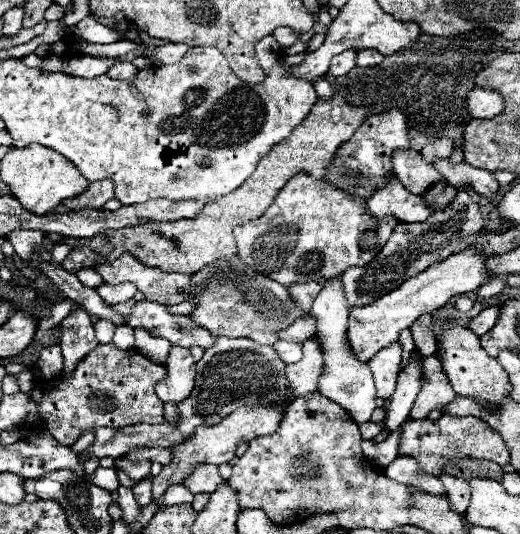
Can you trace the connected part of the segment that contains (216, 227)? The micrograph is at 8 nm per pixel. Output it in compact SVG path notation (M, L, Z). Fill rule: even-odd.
M333 98L331 102L327 100L317 100L315 106L311 108L309 116L303 120L303 124L295 126L291 136L283 140L281 144L267 154L255 174L239 186L239 190L209 202L203 212L193 218L193 220L179 220L179 222L147 222L143 226L135 228L123 228L123 230L109 230L105 232L115 250L111 256L105 260L115 260L123 256L125 252L133 254L137 260L141 260L145 266L159 268L161 272L183 272L183 274L195 274L203 270L205 266L215 264L221 258L233 258L235 254L235 238L233 238L233 228L251 222L253 218L259 218L277 192L299 172L305 172L309 176L321 178L325 172L325 166L333 160L337 148L353 136L353 132L363 124L367 118L365 108L351 108L347 106L341 98Z

